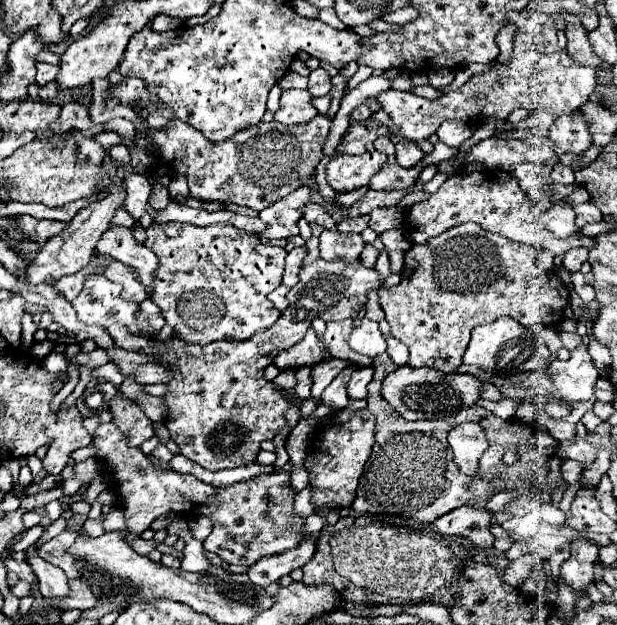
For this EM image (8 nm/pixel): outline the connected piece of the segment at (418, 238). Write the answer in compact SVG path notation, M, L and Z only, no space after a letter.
M481 170L481 172L471 172L471 174L457 174L449 178L447 182L441 184L441 188L431 194L427 200L413 204L411 208L405 210L405 220L403 226L415 244L423 244L429 238L439 236L441 232L459 226L463 222L475 222L481 228L501 234L513 242L521 244L531 244L535 248L547 248L553 250L555 254L563 254L565 250L573 246L585 246L585 248L595 248L597 242L595 238L587 238L583 234L573 234L573 240L559 240L555 238L547 228L541 218L541 210L527 198L527 194L519 188L519 178L511 176L509 172L503 170Z

